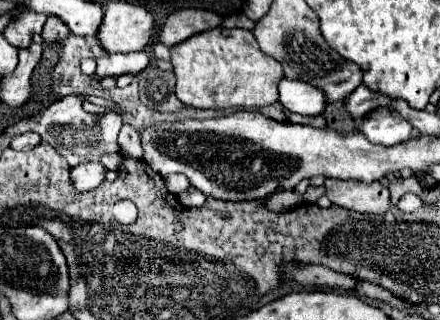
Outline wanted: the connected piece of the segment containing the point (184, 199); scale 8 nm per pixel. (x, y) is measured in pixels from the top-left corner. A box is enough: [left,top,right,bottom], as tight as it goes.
[178,187,206,207]

